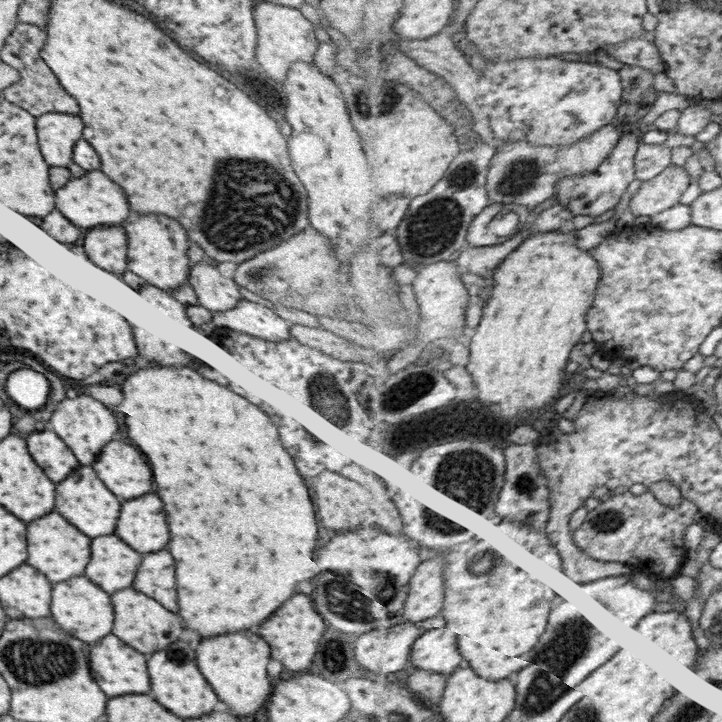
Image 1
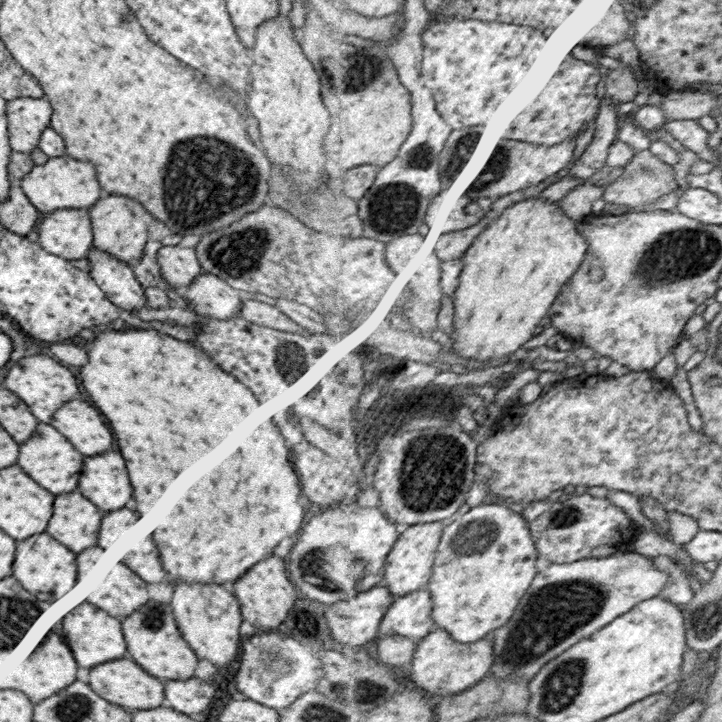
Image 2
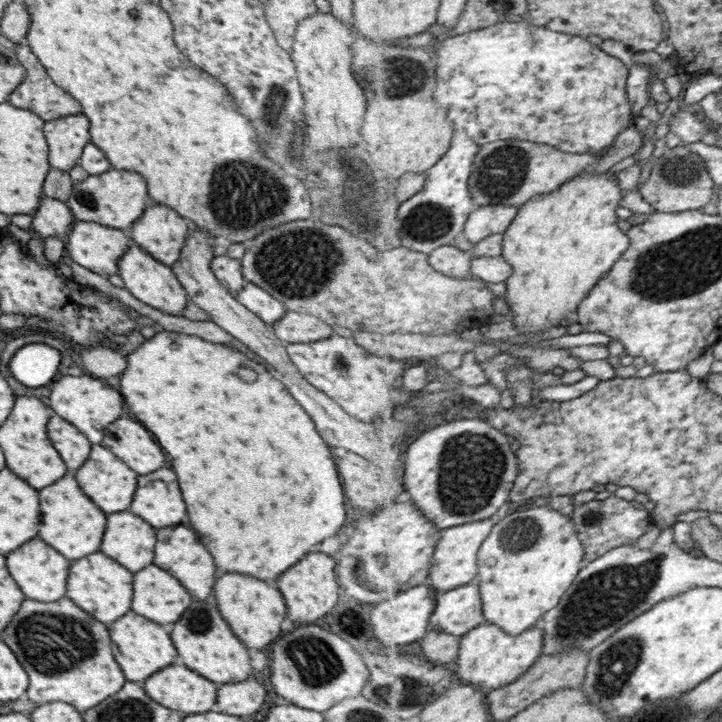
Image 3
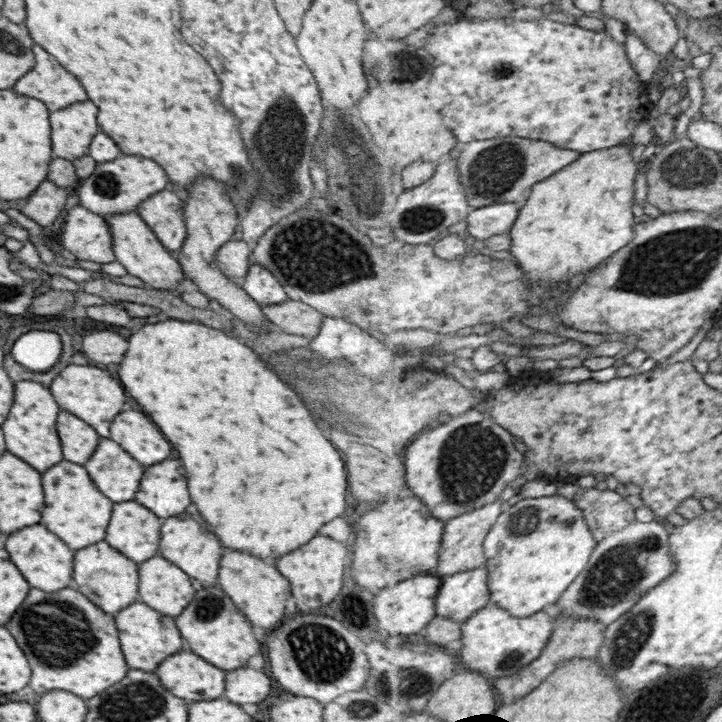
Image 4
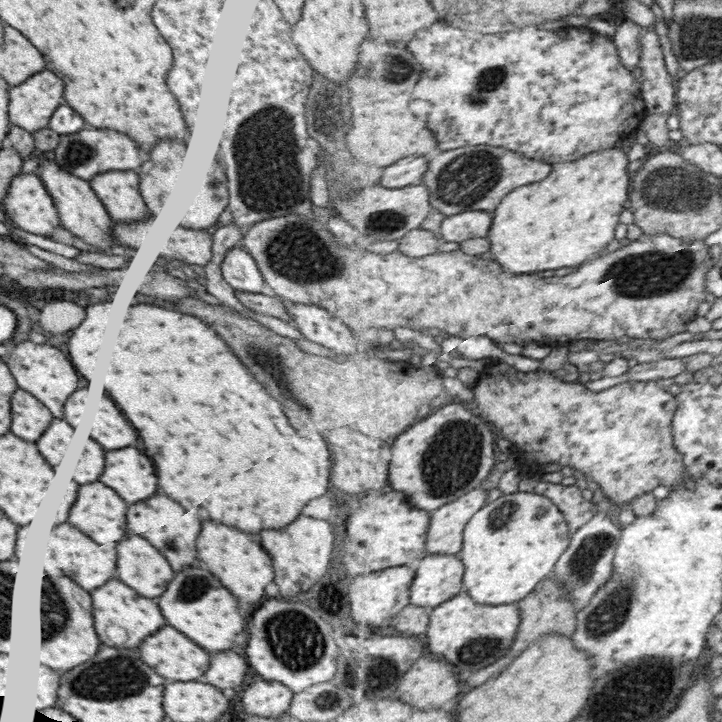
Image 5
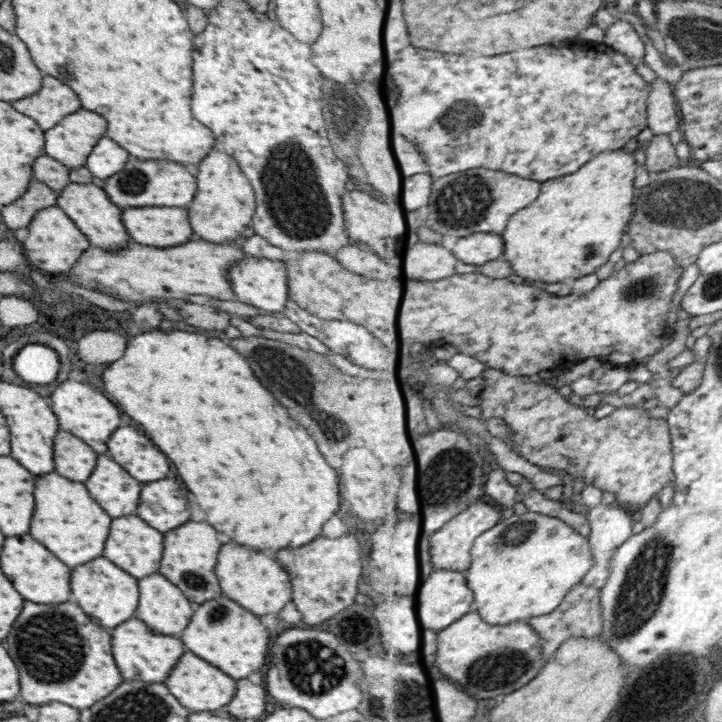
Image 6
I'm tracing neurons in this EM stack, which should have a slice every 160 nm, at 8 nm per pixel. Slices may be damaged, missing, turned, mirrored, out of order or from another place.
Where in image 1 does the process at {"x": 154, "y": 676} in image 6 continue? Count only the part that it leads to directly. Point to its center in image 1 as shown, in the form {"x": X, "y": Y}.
{"x": 119, "y": 670}

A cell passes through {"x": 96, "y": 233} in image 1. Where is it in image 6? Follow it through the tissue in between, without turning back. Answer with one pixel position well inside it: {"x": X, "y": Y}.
{"x": 53, "y": 244}

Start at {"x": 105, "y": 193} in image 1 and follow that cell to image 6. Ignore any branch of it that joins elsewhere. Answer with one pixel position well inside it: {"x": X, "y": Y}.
{"x": 141, "y": 183}

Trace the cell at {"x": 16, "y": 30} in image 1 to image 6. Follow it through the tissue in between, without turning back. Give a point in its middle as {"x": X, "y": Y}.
{"x": 54, "y": 101}

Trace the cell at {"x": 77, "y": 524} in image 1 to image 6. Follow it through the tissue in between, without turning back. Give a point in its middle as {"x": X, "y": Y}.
{"x": 118, "y": 494}

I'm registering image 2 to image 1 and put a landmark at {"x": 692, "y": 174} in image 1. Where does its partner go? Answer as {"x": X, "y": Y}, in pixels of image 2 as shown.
{"x": 667, "y": 163}

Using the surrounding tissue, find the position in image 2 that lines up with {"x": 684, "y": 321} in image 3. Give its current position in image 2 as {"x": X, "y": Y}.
{"x": 647, "y": 322}

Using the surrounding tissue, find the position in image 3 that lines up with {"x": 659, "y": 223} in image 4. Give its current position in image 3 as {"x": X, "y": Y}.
{"x": 654, "y": 228}

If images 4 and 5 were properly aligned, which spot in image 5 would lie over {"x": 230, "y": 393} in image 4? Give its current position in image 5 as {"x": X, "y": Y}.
{"x": 199, "y": 383}

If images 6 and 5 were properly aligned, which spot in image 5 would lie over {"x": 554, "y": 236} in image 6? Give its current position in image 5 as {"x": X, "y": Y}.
{"x": 548, "y": 219}

